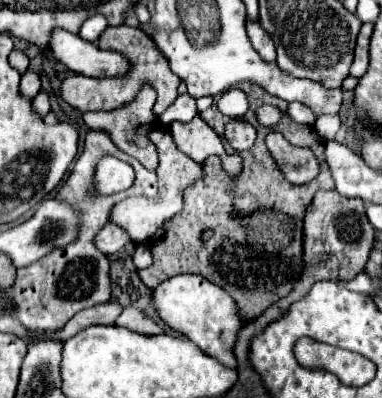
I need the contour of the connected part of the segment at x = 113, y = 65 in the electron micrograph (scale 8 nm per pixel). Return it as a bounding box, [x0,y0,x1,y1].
[50,32,130,78]

